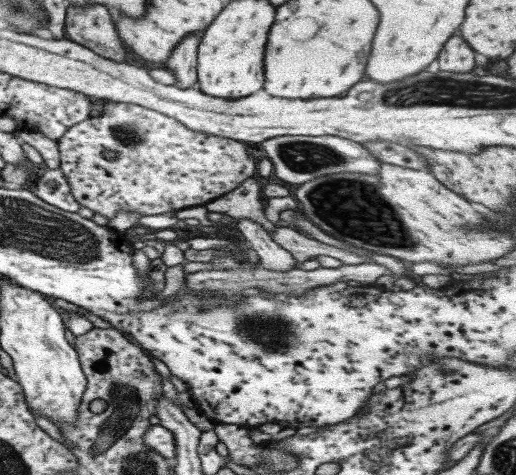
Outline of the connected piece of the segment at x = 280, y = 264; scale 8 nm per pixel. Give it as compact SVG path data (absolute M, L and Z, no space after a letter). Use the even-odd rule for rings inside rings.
M236 219L235 227L245 239L244 244L258 256L258 267L266 270L284 272L293 269L294 257L280 245L277 245L263 226L250 219Z

